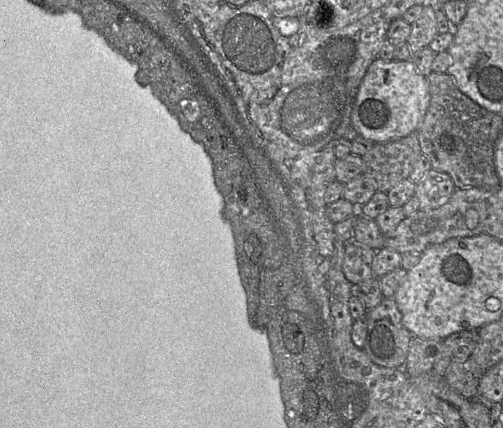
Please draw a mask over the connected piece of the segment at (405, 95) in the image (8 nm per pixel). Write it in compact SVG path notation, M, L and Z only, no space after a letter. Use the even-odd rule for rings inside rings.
M376 58L368 67L351 114L351 124L359 135L374 143L397 140L417 132L430 104L427 77L420 74L410 60Z

